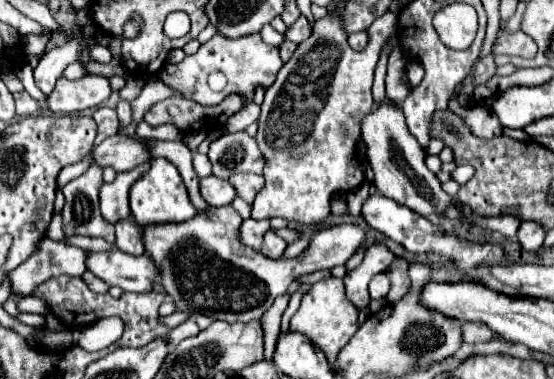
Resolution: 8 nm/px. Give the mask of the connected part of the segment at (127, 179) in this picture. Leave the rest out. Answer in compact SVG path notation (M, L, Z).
M145 162L129 172L117 174L117 178L113 182L105 182L101 186L101 194L99 194L101 216L107 222L117 224L119 220L125 220L131 216L131 212L129 212L129 188L147 170L149 170L149 164Z

